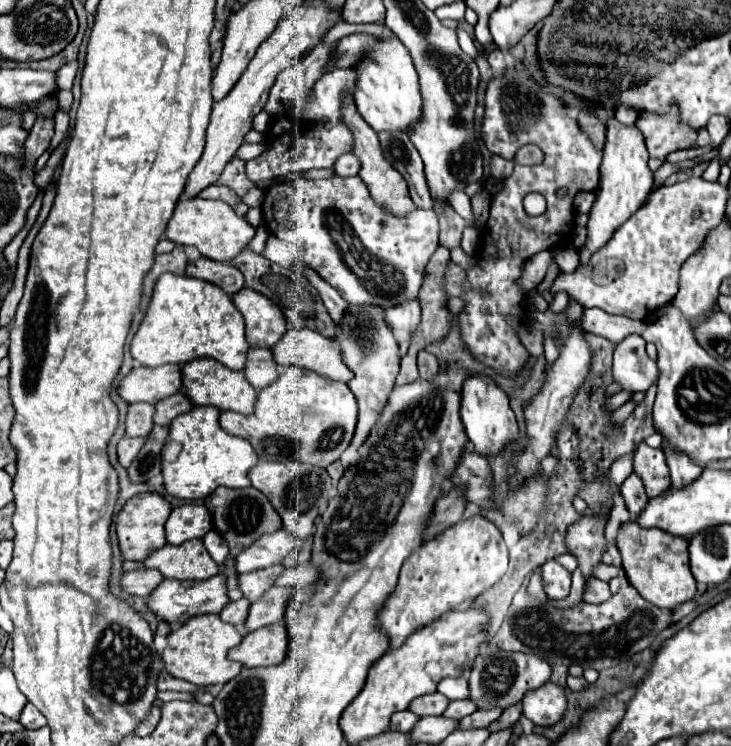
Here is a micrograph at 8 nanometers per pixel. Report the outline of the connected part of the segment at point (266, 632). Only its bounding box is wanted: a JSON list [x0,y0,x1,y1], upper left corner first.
[229,623,289,667]

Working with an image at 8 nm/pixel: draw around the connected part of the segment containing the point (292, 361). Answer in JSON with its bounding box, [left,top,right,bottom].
[271,329,353,383]

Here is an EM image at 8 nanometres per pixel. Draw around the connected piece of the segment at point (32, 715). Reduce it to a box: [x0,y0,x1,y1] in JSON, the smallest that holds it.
[19,703,47,729]

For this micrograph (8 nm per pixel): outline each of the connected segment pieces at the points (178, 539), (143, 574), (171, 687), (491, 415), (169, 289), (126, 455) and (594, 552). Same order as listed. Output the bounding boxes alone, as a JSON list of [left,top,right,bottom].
[[165,503,213,545],[121,567,165,597],[157,671,213,693],[461,375,517,455],[131,273,249,371],[117,437,147,467],[567,515,603,577]]

